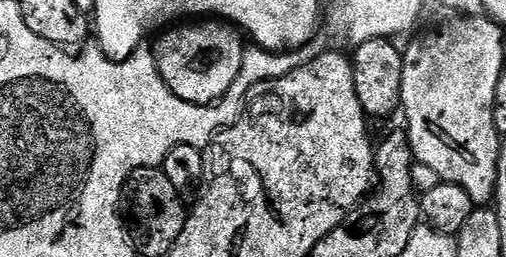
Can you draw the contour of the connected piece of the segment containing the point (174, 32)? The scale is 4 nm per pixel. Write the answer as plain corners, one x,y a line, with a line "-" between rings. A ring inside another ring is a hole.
217,18
185,22
162,31
156,37
157,44
152,45
153,57
163,82
167,82
169,89
183,98
183,102
212,106
227,94
235,78
239,78
246,54
240,39
242,37
228,23

